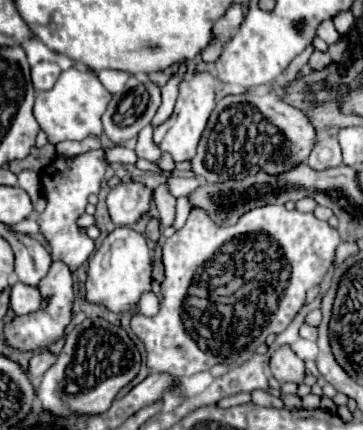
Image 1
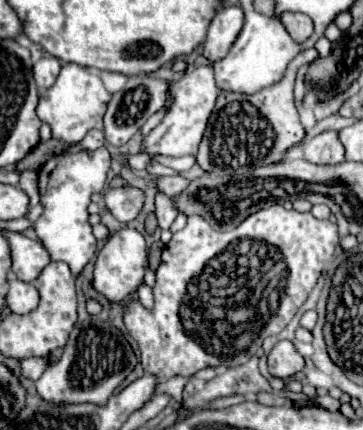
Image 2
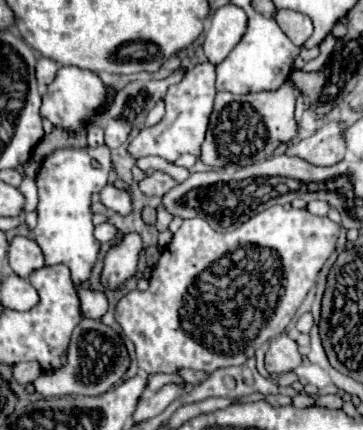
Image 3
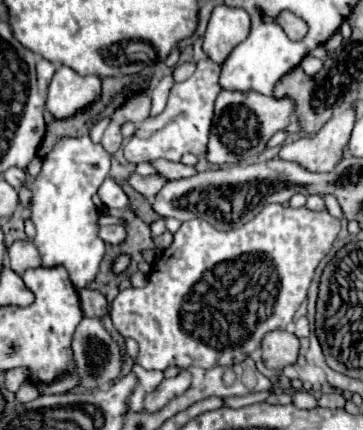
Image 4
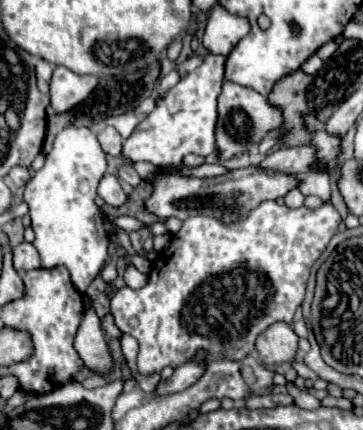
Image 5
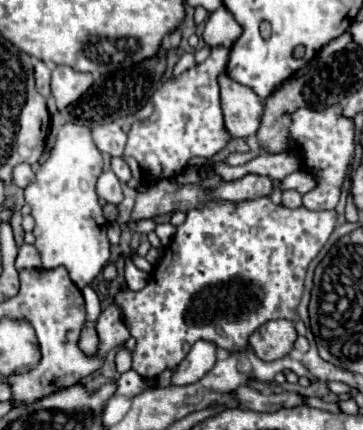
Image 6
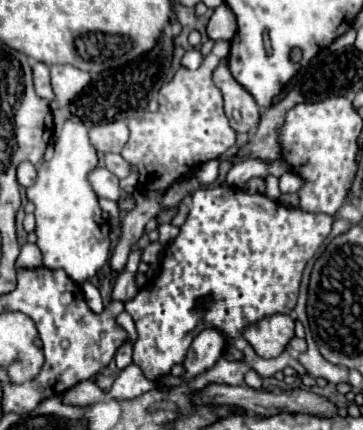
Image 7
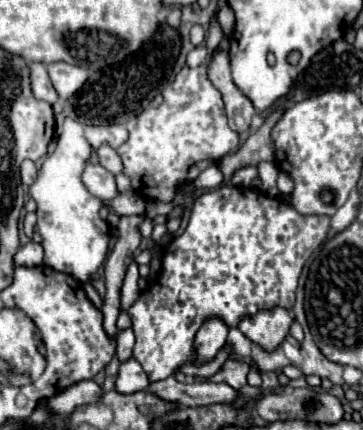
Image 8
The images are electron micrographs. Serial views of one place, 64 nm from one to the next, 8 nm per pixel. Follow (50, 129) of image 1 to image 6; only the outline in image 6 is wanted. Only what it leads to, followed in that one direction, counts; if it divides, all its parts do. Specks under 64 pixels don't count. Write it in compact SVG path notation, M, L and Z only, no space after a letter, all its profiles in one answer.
M56 66L52 70L52 96L58 110L64 110L72 102L80 100L92 86L92 74L74 72L70 66Z

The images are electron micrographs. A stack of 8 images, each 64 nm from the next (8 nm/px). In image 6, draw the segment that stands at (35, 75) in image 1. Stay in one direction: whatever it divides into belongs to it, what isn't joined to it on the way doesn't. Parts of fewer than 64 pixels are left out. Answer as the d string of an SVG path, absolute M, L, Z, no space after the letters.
M36 62L36 88L42 96L50 96L50 68L44 62Z

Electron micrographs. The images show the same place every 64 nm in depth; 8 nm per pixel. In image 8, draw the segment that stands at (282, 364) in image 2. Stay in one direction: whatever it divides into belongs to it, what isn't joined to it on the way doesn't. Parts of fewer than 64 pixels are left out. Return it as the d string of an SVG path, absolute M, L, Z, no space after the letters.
M272 308L272 310L262 310L256 316L244 318L238 328L248 340L258 344L260 348L264 348L266 352L274 352L288 336L290 324L292 316L288 310Z

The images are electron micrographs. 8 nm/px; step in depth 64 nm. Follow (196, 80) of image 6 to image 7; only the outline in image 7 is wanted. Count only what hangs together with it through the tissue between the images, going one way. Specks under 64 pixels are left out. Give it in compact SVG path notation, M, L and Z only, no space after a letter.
M216 42L214 50L202 60L200 68L196 70L188 70L188 68L180 68L176 72L176 76L164 84L158 92L158 110L156 112L146 112L142 118L132 120L130 122L130 140L124 146L124 160L128 160L130 164L136 166L138 174L140 174L140 188L146 190L166 190L174 180L178 180L180 176L192 174L196 170L198 164L218 158L222 156L230 146L234 146L236 142L236 132L230 128L228 118L224 116L222 110L222 92L216 88L214 80L212 80L212 72L216 70L216 66L228 58L228 50L230 50L230 42Z

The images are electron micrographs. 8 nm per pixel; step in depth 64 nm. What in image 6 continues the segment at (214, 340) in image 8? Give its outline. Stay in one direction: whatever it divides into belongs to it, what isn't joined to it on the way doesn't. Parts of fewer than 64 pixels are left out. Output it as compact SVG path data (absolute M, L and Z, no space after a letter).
M196 342L188 356L180 362L172 376L172 386L184 386L184 384L194 384L200 380L216 362L216 346L210 342Z

